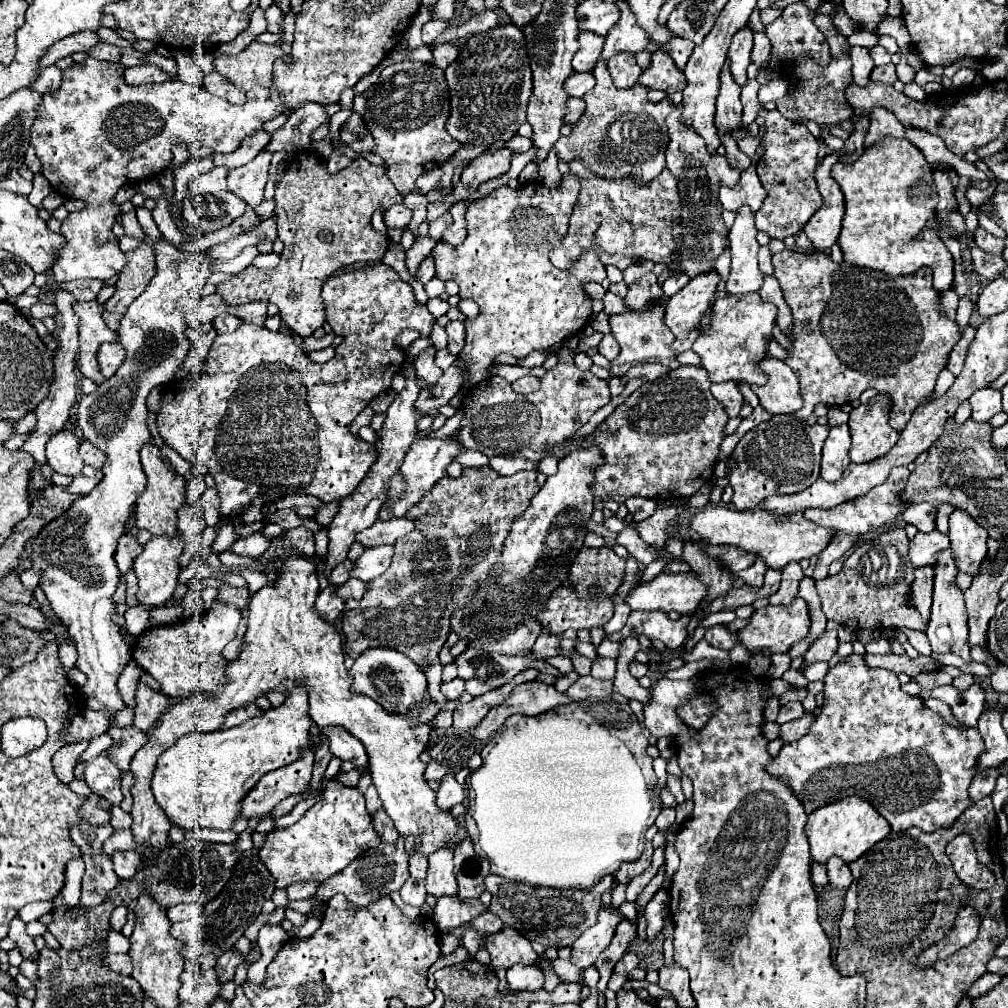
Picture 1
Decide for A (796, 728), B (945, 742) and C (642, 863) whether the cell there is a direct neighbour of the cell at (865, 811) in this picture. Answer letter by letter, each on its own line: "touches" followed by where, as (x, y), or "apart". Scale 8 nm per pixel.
A: apart
B: touches (862, 798)
C: apart

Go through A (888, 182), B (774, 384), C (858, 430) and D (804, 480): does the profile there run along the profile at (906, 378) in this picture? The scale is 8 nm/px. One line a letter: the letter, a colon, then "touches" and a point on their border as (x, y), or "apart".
A: touches (896, 275)
B: touches (799, 384)
C: touches (889, 412)
D: touches (799, 418)

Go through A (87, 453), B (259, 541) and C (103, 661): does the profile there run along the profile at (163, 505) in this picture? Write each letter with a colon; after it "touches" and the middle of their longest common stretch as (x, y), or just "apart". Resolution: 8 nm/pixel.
A: apart
B: apart
C: touches (146, 478)

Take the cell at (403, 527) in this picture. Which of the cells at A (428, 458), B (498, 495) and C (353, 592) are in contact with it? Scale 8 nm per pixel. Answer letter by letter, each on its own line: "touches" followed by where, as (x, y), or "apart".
A: touches (399, 517)
B: touches (410, 531)
C: apart

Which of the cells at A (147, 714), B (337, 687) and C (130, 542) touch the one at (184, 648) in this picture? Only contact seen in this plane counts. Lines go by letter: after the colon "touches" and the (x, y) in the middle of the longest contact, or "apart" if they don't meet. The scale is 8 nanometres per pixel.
A: touches (166, 695)
B: touches (208, 694)
C: apart

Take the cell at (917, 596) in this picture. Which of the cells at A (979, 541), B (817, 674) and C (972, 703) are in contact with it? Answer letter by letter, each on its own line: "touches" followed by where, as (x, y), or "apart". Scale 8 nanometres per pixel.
A: apart
B: apart
C: apart

